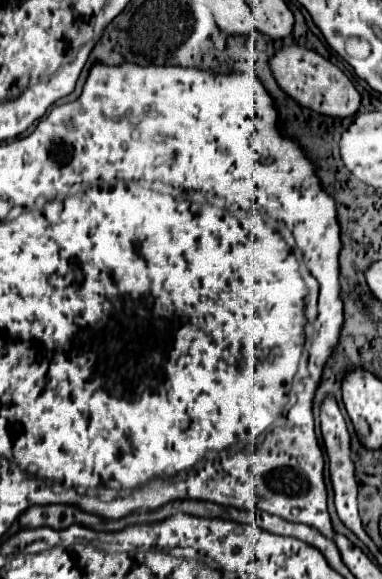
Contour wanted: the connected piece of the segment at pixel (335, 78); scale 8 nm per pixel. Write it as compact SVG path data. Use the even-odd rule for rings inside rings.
M296 44L282 46L268 60L268 66L270 66L270 72L276 80L276 84L288 96L292 96L300 106L310 108L318 114L346 118L346 116L354 116L362 104L362 96L354 88L350 78L332 62L328 62L326 58L316 54L314 50L308 50L308 48L302 48Z

